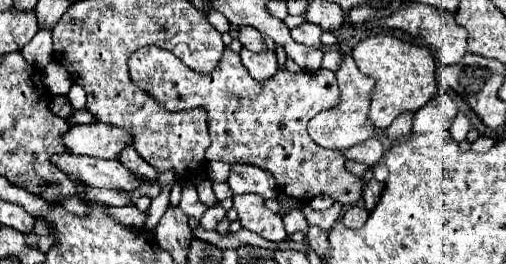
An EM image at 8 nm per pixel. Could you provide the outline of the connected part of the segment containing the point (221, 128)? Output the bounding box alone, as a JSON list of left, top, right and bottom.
[129,46,365,206]

